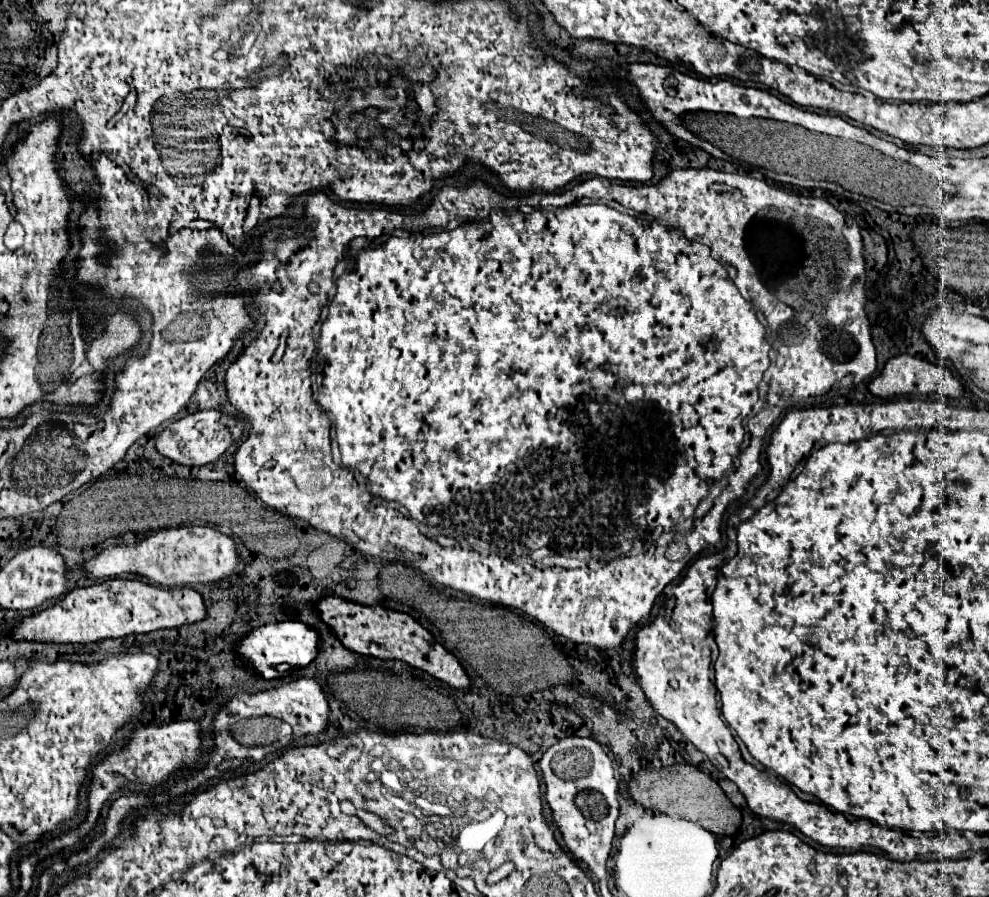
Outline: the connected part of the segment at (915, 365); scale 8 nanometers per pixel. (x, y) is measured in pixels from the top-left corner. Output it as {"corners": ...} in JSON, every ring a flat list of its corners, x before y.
{"corners":[[898,354,890,358,884,370,874,380,868,382,868,390,880,398,890,398,890,396,900,396,900,394,934,394,934,392,942,392,950,398,960,398,964,394,960,380,950,376,944,368,926,360,914,358,910,354]]}

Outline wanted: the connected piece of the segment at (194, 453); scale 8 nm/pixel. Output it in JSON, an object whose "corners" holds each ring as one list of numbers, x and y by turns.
{"corners":[[200,410,196,414,180,418,176,424,170,424,158,438,156,448,162,456,184,464,184,466,204,466,218,460,244,432,244,420,228,416,220,410]]}

